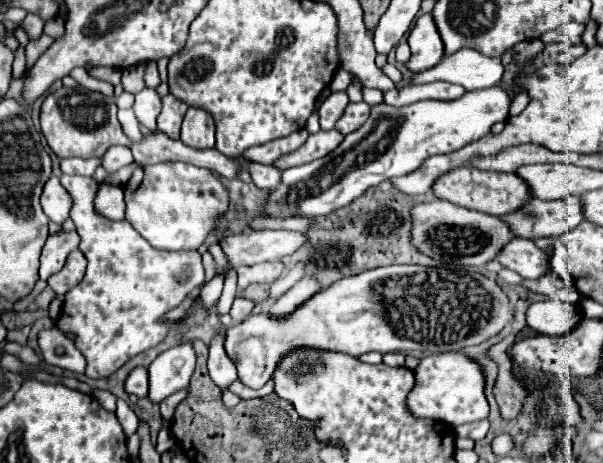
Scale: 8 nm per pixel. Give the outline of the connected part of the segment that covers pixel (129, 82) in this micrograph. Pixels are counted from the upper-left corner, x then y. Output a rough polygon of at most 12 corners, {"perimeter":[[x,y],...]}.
{"perimeter":[[144,64],[122,72],[122,86],[130,94],[144,88]]}

